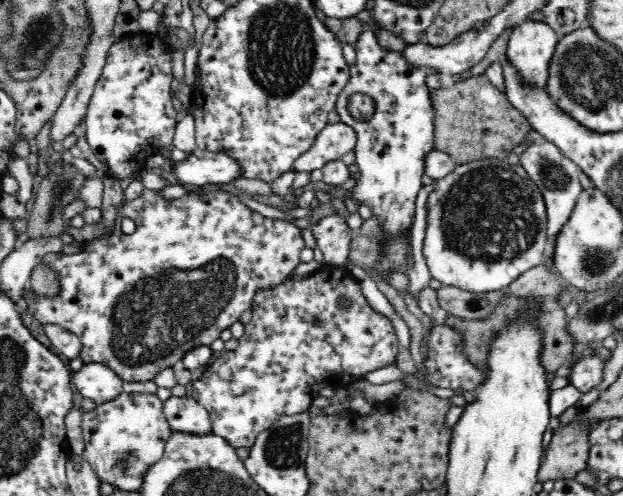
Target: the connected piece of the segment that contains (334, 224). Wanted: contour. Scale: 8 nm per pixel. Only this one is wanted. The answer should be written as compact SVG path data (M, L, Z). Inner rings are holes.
M245 198L244 201L253 211L260 211L262 215L289 221L301 230L309 229L314 236L316 249L324 255L323 265L344 266L349 261L348 250L355 232L350 230L346 219L340 215L334 214L318 219L310 217L296 219L282 212L281 208L268 206L256 199Z

